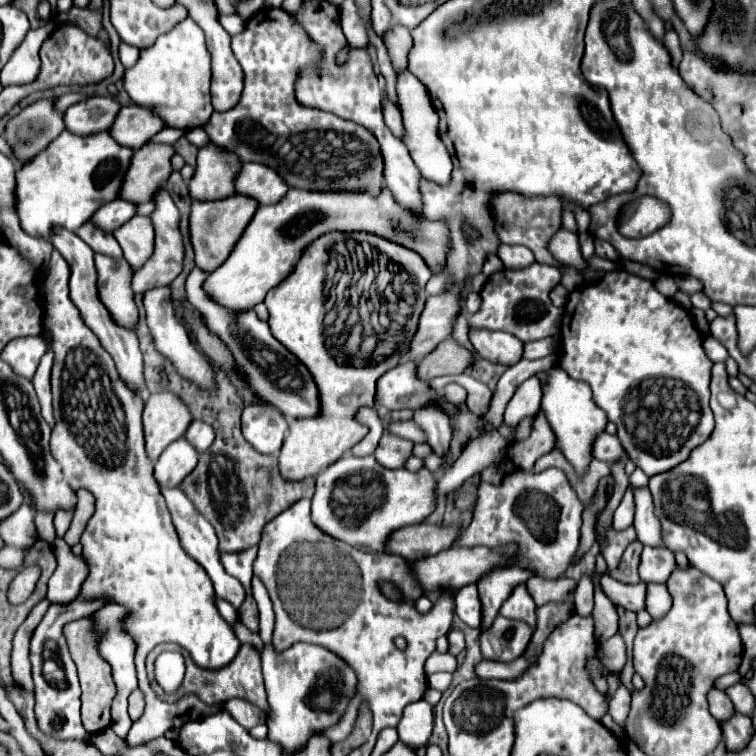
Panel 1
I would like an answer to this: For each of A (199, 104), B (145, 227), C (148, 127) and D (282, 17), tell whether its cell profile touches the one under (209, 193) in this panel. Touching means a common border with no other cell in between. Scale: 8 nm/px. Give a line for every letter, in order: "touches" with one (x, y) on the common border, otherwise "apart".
A: apart
B: apart
C: apart
D: touches (227, 149)

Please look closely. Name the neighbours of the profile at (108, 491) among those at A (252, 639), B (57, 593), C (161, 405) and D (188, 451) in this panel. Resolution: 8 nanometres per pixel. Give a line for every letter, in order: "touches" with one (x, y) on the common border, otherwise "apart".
A: touches (236, 636)
B: touches (86, 576)
C: touches (143, 434)
D: touches (155, 477)

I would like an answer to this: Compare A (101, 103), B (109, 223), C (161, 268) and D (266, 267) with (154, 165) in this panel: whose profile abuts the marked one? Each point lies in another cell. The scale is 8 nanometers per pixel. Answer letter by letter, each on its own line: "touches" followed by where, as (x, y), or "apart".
A: apart
B: touches (127, 200)
C: touches (155, 191)
D: apart

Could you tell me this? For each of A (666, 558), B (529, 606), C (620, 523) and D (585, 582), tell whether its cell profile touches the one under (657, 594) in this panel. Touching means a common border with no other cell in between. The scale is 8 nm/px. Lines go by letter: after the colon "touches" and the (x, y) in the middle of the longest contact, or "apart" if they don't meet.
A: touches (655, 583)
B: apart
C: apart
D: apart

